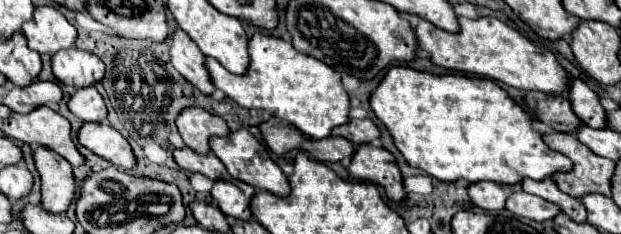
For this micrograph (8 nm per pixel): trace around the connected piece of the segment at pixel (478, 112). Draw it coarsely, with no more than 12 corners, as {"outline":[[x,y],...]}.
{"outline":[[394,66],[370,106],[442,182],[572,170],[496,82]]}

